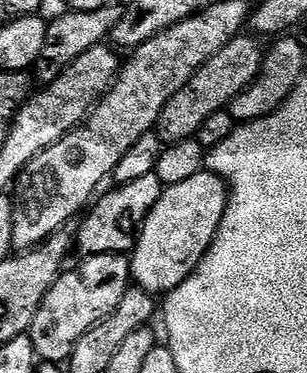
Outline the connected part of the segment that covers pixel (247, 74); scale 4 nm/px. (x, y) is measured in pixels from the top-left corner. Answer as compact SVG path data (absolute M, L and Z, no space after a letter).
M243 32L237 38L233 38L220 52L216 52L212 60L205 62L190 77L188 84L184 84L184 88L180 88L180 92L176 92L172 100L164 104L164 112L160 112L156 132L163 144L171 146L180 140L197 136L200 124L204 124L204 120L208 120L212 112L227 109L233 98L240 96L240 92L244 92L253 84L256 76L262 71L264 46L261 44L263 45L257 37Z

